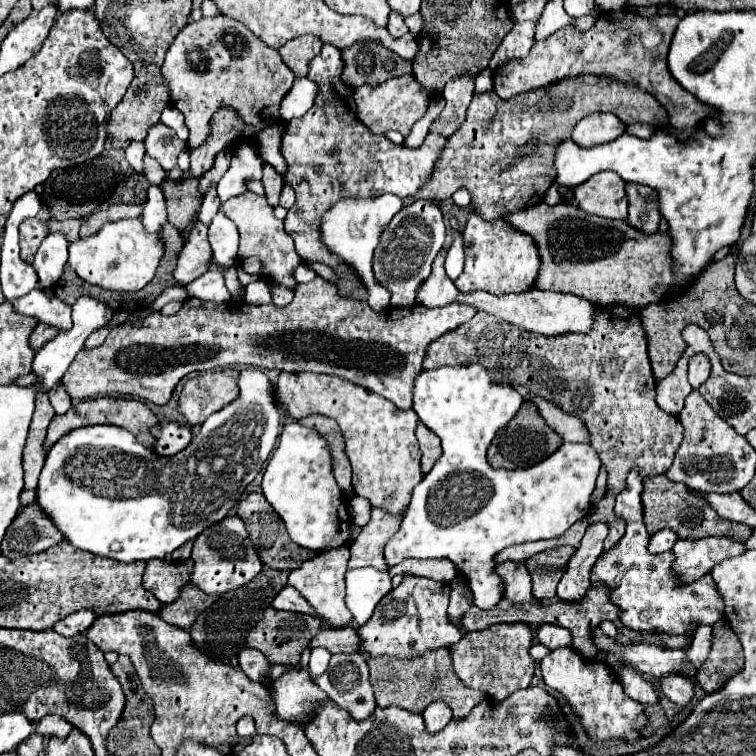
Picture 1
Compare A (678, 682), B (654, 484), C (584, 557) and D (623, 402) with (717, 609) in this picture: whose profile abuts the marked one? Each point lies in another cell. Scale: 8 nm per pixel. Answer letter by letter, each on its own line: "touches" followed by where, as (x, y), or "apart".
A: apart
B: touches (642, 509)
C: touches (594, 565)
D: touches (617, 513)

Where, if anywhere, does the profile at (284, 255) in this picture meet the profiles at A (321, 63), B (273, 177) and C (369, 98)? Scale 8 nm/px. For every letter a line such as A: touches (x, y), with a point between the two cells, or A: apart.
A: touches (293, 241)
B: touches (267, 201)
C: apart

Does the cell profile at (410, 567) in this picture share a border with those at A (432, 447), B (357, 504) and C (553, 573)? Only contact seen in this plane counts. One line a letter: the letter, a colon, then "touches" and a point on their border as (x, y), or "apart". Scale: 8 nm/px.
A: apart
B: apart
C: apart

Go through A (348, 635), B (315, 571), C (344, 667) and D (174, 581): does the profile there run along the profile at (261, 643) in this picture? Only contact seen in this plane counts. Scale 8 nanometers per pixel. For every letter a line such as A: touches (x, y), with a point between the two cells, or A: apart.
A: touches (314, 637)
B: touches (320, 621)
C: apart
D: apart

